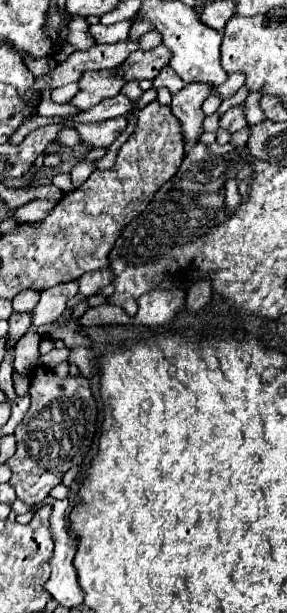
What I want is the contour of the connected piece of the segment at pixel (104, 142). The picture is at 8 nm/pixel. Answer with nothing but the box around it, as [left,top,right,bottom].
[74,116,126,148]

